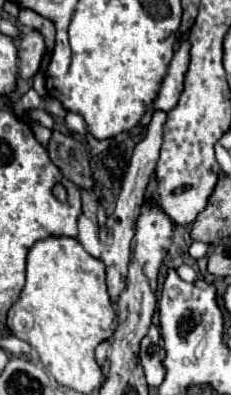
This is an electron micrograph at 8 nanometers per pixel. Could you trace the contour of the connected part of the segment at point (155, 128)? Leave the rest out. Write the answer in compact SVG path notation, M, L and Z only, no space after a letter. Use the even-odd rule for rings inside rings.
M156 112L152 116L152 122L148 124L146 130L146 138L142 142L136 144L130 166L128 166L128 174L124 178L122 184L122 192L116 200L116 210L112 216L108 216L104 226L100 228L99 238L103 244L104 252L102 252L102 262L106 266L106 282L108 282L108 292L112 296L112 302L116 304L118 294L124 290L126 286L126 276L128 276L128 262L130 262L130 242L134 238L134 230L136 230L136 220L140 216L140 210L144 206L144 194L146 194L146 186L156 170L158 158L160 158L160 146L162 146L162 128L166 122L166 114L164 112Z

